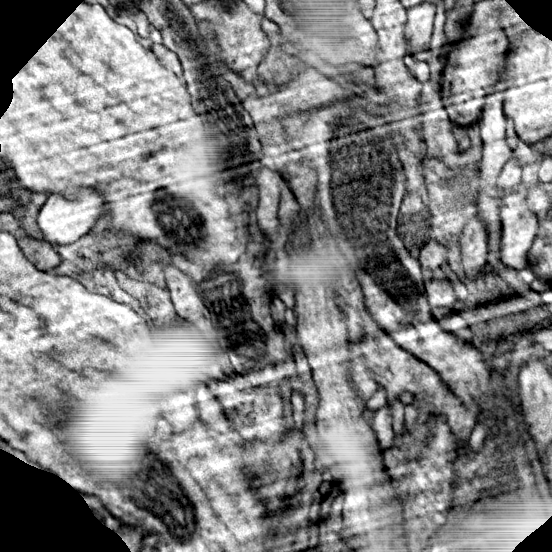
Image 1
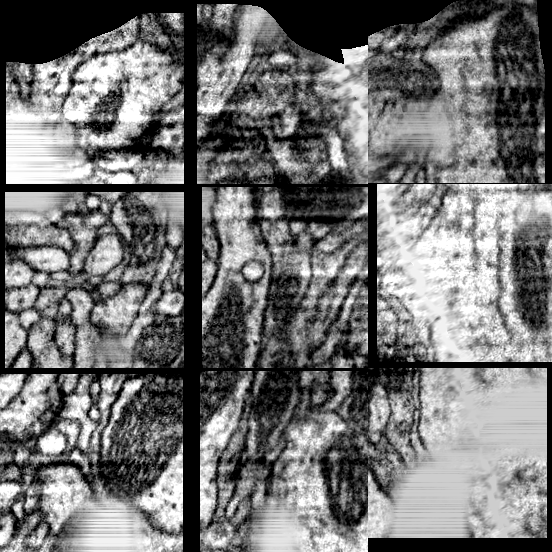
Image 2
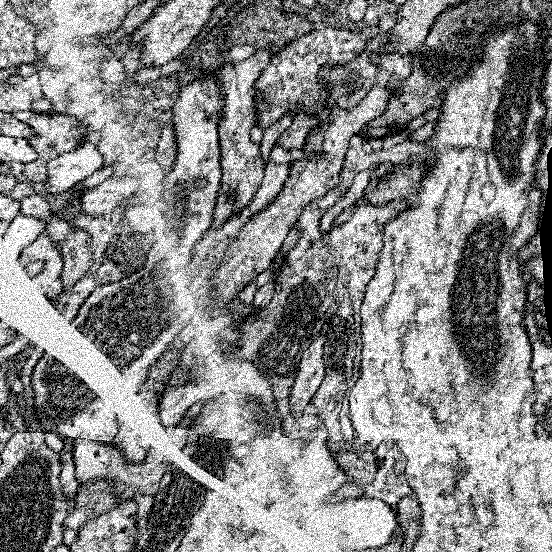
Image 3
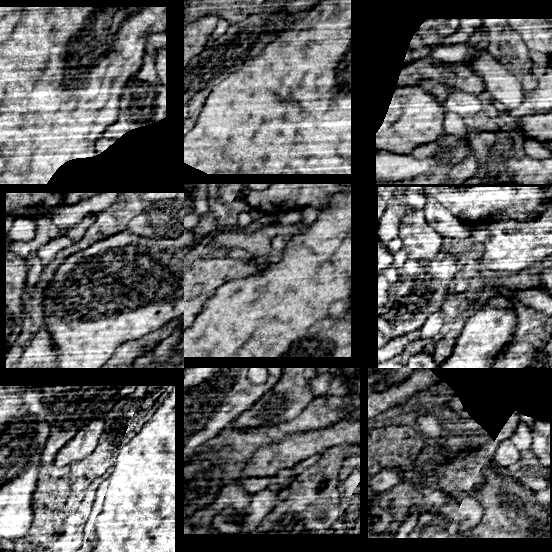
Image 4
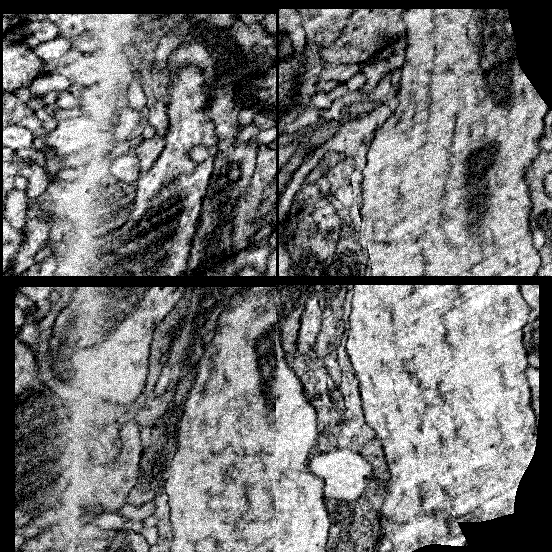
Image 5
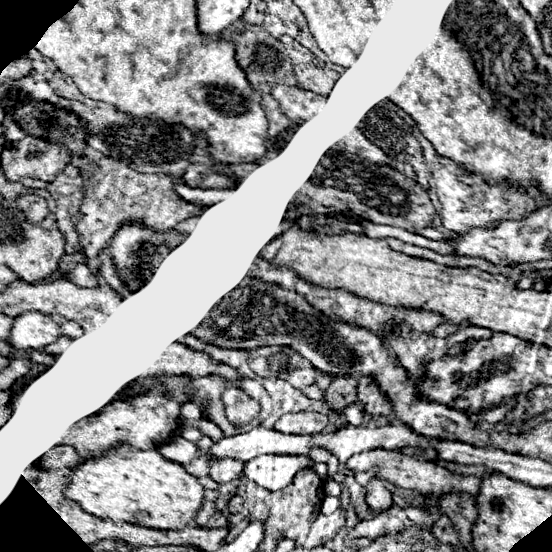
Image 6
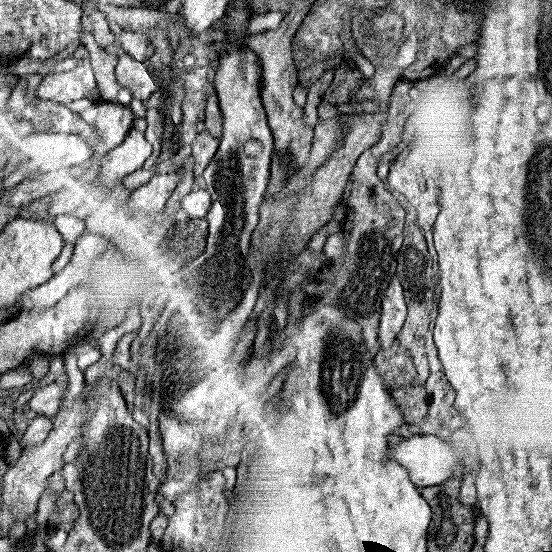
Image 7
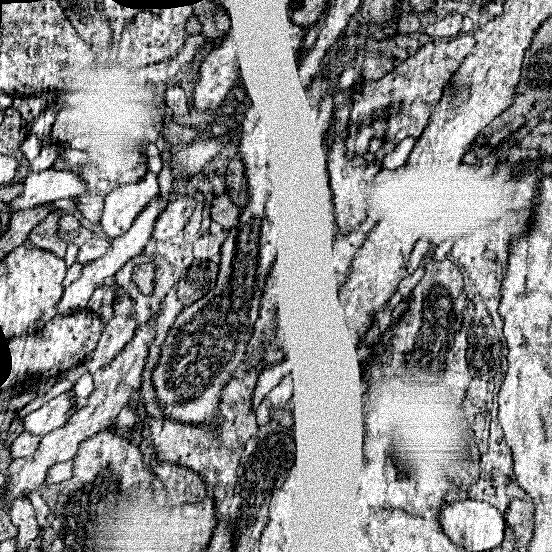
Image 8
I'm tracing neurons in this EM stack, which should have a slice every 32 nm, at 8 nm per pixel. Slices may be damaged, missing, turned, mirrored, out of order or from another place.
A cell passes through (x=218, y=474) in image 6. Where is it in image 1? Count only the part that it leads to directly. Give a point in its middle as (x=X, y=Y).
(x=510, y=177)

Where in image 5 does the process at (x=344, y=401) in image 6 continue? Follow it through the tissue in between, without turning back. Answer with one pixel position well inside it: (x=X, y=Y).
(x=150, y=151)

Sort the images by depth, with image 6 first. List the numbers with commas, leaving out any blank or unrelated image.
6, 8, 1, 3, 7, 4, 2, 5

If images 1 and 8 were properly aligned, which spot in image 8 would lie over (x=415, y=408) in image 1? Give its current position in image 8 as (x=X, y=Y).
(x=367, y=144)

